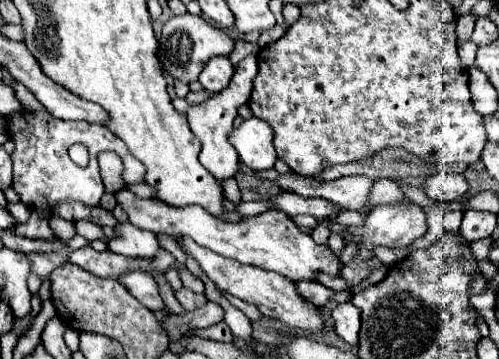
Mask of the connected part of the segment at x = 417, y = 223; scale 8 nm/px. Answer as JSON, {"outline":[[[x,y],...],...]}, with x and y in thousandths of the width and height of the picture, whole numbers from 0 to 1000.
{"outline":[[[756,571],[752,588],[739,588],[731,621],[723,632],[695,632],[695,649],[683,655],[691,682],[707,682],[707,660],[723,666],[711,671],[715,705],[707,710],[707,727],[735,727],[743,721],[752,705],[752,688],[784,688],[784,694],[804,694],[816,688],[820,677],[828,677],[832,666],[848,660],[856,649],[858,632],[852,621],[852,593],[840,571]]]}

